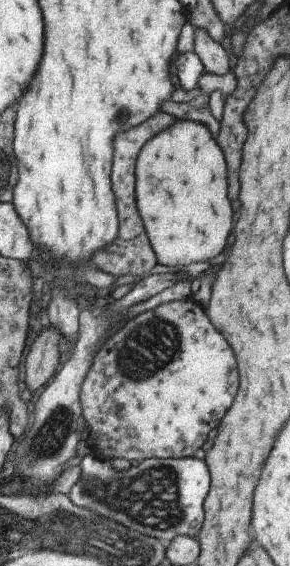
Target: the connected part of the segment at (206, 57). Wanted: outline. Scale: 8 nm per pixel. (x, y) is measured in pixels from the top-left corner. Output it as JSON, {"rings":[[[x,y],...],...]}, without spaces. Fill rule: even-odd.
{"rings":[[[194,28],[193,40],[193,52],[202,63],[204,73],[220,75],[228,72],[230,59],[220,42],[214,41],[202,28]]]}

